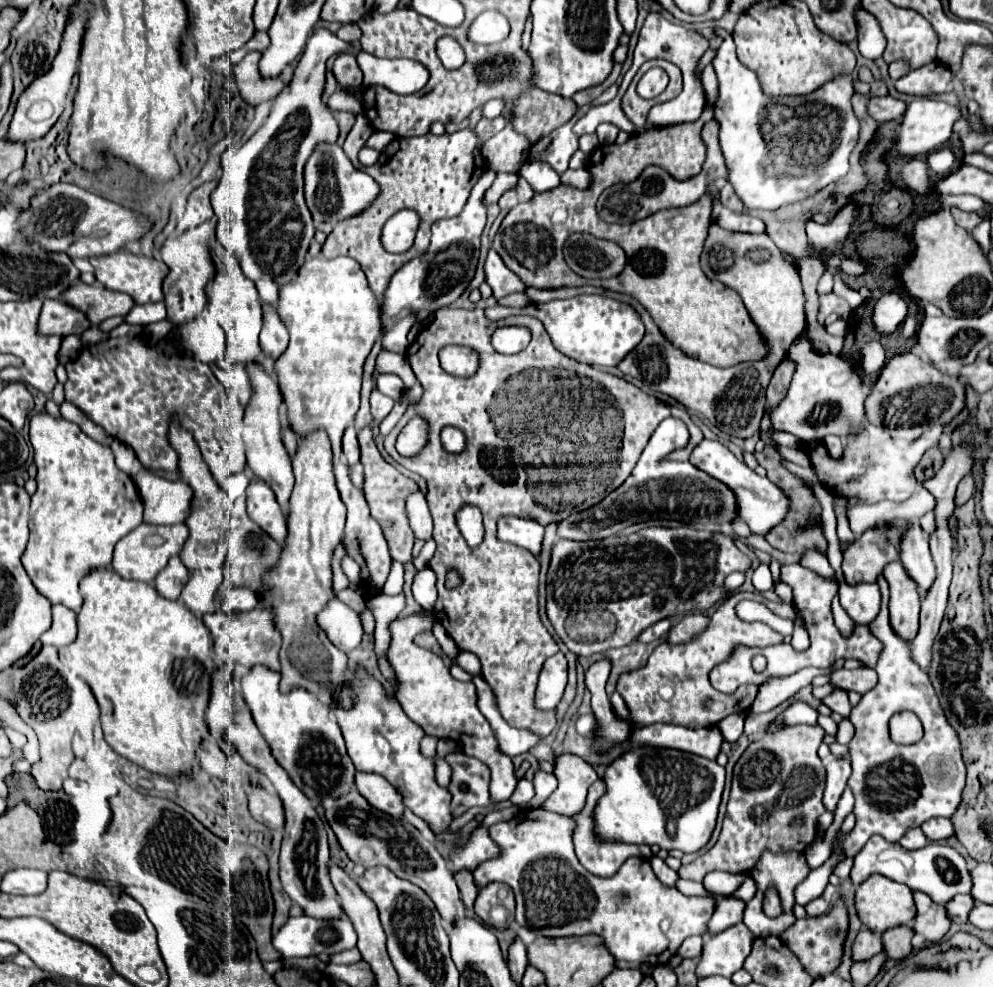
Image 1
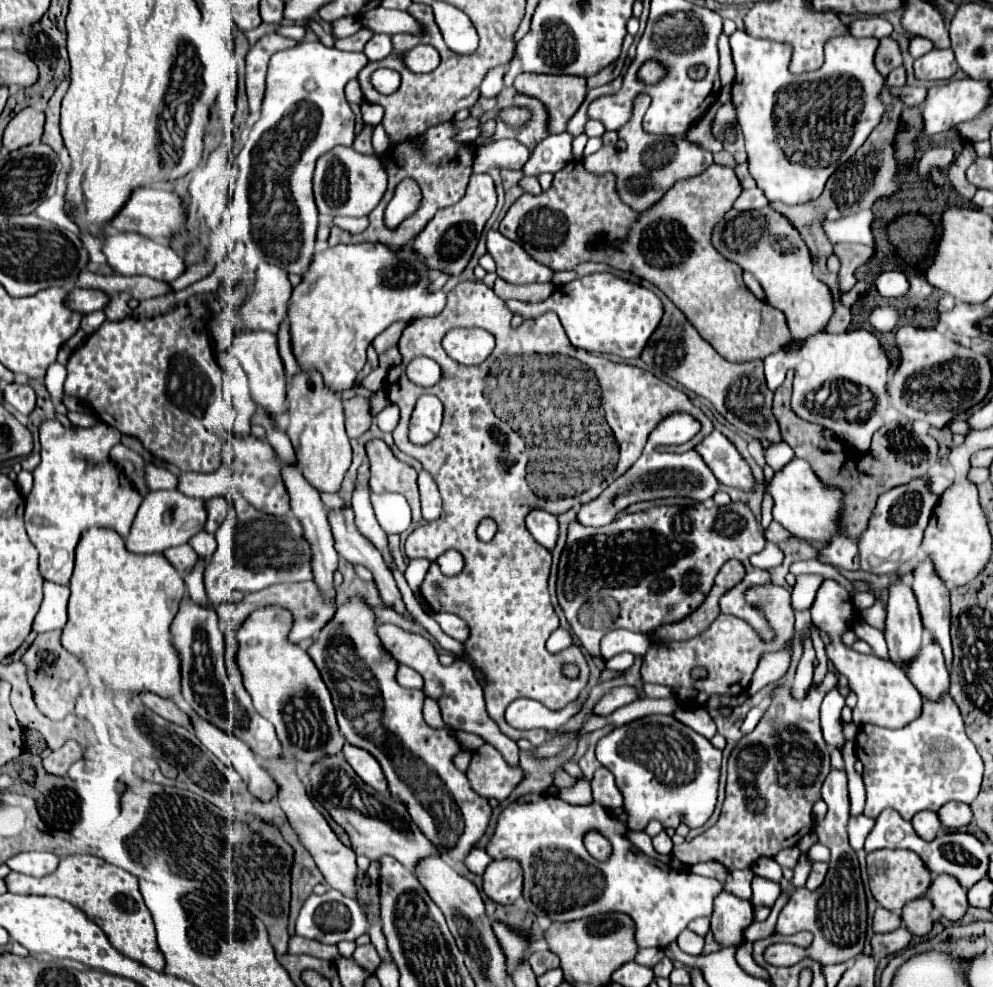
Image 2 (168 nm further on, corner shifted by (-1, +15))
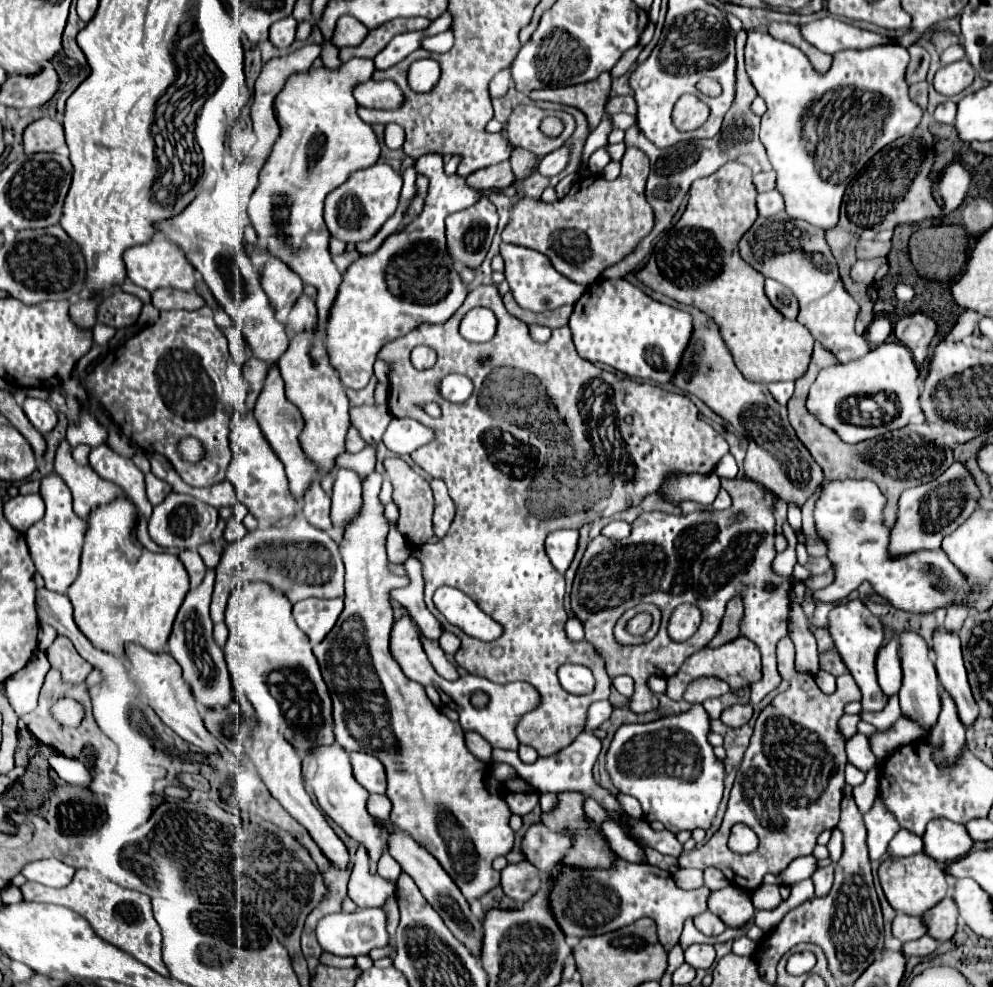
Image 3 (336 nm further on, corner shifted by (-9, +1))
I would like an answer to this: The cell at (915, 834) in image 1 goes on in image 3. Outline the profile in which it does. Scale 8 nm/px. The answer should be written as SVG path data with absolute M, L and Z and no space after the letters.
M932 819L922 835L924 853L940 863L956 861L970 853L974 839L970 839L964 825L952 823L948 819Z

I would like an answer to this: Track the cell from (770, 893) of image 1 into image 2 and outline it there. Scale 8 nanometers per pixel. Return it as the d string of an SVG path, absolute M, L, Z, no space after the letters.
M834 769L826 777L822 785L822 799L828 805L828 813L824 821L816 827L818 841L826 845L832 853L830 869L826 875L826 881L816 891L808 889L796 889L790 901L782 907L776 923L776 933L782 935L794 935L798 931L810 931L814 935L812 945L806 949L806 955L810 951L810 959L830 965L830 963L844 963L854 959L864 949L864 937L866 937L866 897L864 887L860 879L860 867L854 849L848 845L846 835L846 823L850 819L848 815L848 789L846 789L846 771Z

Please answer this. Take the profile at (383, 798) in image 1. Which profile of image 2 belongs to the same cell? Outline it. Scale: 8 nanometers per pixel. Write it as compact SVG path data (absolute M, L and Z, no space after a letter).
M346 743L344 745L344 757L364 783L368 783L370 787L374 787L380 793L388 791L388 781L386 781L386 777L382 773L382 767L368 751Z

